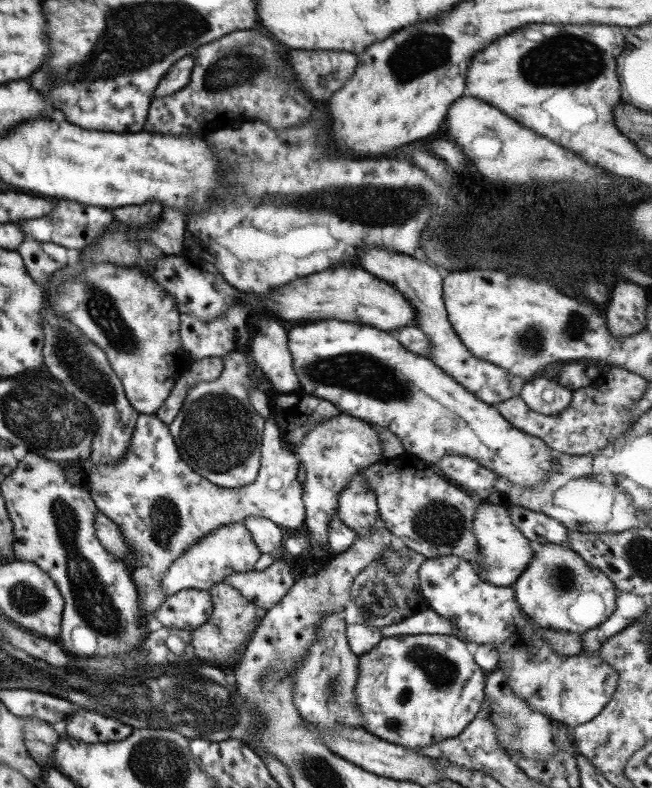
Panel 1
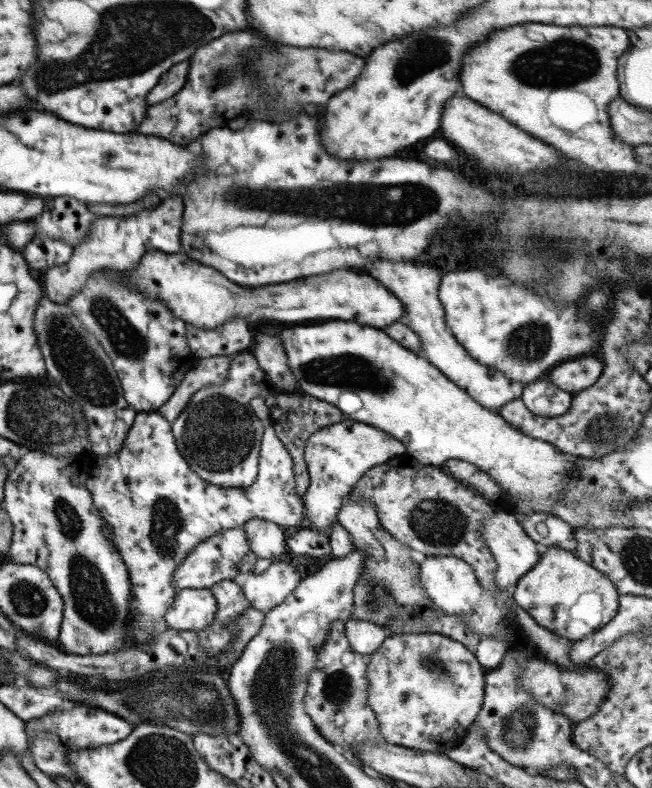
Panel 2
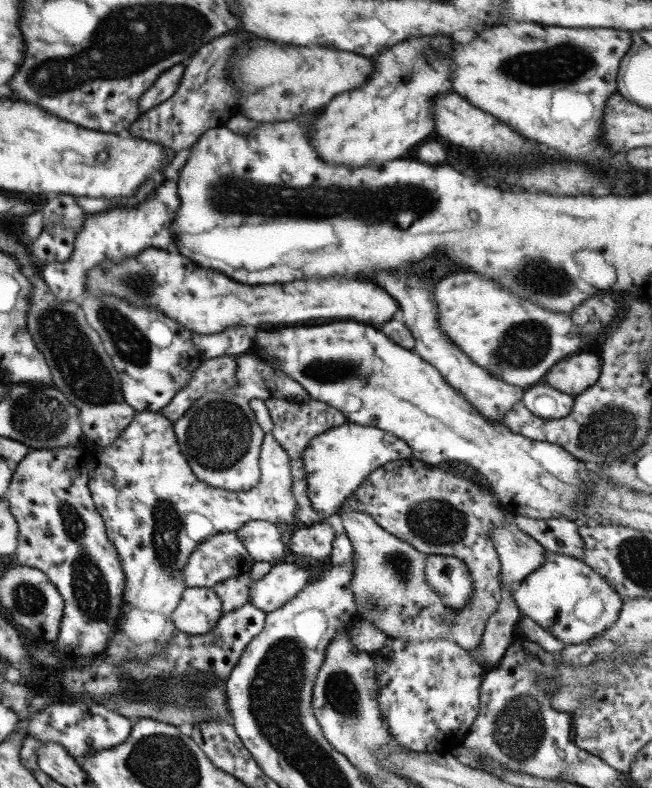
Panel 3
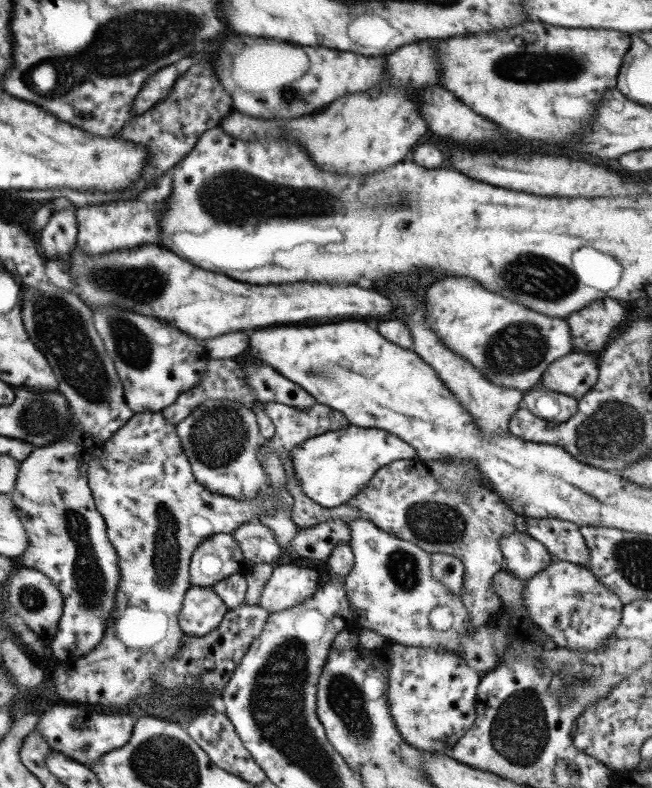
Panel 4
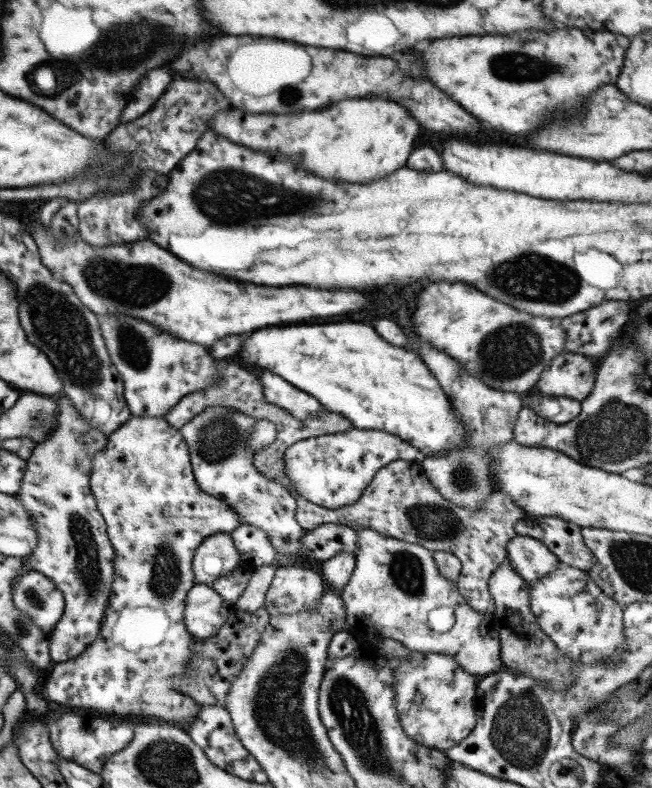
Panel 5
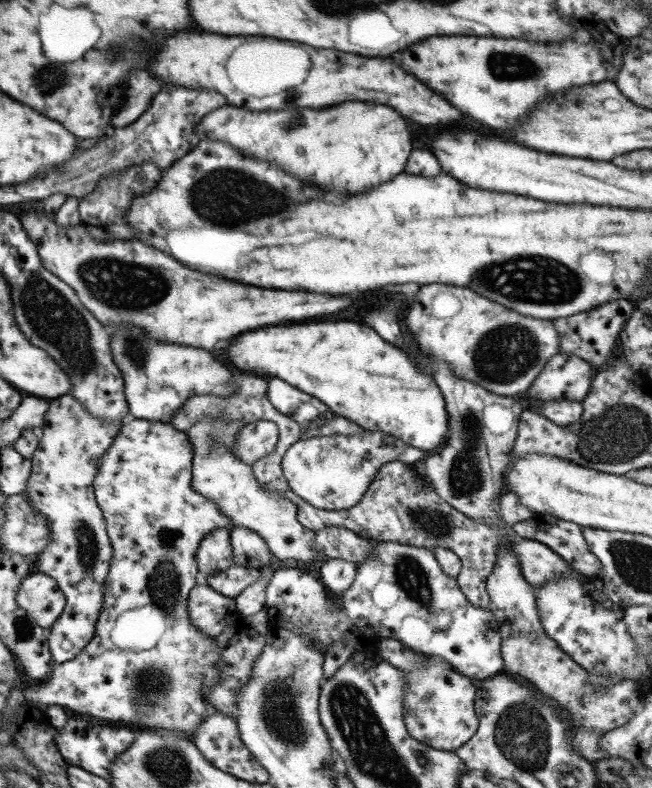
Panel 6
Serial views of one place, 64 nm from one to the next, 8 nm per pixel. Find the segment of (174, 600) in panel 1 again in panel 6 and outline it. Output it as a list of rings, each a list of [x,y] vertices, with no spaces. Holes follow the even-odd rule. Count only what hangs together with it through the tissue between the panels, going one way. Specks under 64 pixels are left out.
[[[195,585],[187,597],[191,624],[204,635],[217,636],[237,615],[233,598],[225,598],[209,585]]]

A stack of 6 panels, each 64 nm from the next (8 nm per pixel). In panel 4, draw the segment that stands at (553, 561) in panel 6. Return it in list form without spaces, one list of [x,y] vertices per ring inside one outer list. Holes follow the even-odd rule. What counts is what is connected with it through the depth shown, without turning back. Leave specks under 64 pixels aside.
[[[515,530],[502,536],[498,543],[505,572],[525,582],[545,570],[553,557],[540,542]]]

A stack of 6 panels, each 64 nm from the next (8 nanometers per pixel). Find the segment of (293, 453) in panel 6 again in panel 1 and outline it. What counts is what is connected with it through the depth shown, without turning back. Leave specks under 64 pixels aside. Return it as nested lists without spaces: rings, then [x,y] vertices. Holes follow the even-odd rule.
[[[339,413],[337,416],[332,416],[331,418],[326,418],[326,420],[322,420],[319,424],[314,424],[314,427],[311,431],[307,431],[305,433],[305,437],[301,439],[301,443],[299,443],[299,448],[296,450],[295,456],[297,456],[297,460],[299,463],[302,464],[302,467],[304,468],[304,481],[302,484],[302,503],[304,506],[304,522],[301,526],[301,529],[305,532],[305,534],[309,534],[311,538],[314,538],[317,540],[317,544],[319,546],[322,545],[322,551],[323,546],[326,546],[326,540],[327,540],[327,533],[328,533],[328,524],[331,520],[332,514],[336,512],[336,508],[338,505],[338,496],[339,493],[344,490],[345,485],[352,479],[352,476],[356,472],[360,472],[360,470],[366,469],[370,464],[376,463],[377,461],[381,461],[382,458],[382,446],[381,446],[381,440],[379,440],[379,436],[377,436],[377,432],[371,428],[372,426],[365,423],[363,420],[359,420],[358,418],[355,418],[354,416],[349,416],[345,413]]]

